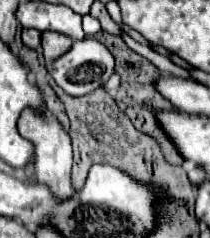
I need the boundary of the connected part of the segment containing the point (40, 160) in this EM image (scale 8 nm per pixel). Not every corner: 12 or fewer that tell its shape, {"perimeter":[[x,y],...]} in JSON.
{"perimeter":[[25,109],[19,133],[35,145],[35,177],[67,201],[71,139],[47,113]]}

